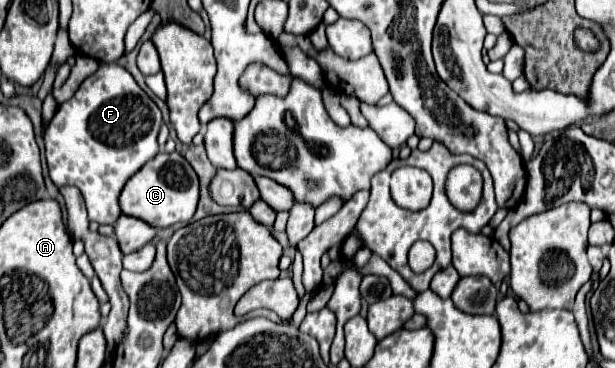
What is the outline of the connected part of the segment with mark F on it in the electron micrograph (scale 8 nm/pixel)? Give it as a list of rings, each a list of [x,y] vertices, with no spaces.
[[[100,64],[100,68],[88,76],[76,94],[58,106],[50,126],[44,134],[46,160],[50,168],[52,182],[60,186],[76,186],[88,206],[88,218],[98,224],[116,224],[122,216],[120,192],[126,182],[158,154],[158,130],[162,124],[160,108],[150,100],[150,96],[136,84],[132,74],[120,64]]]

